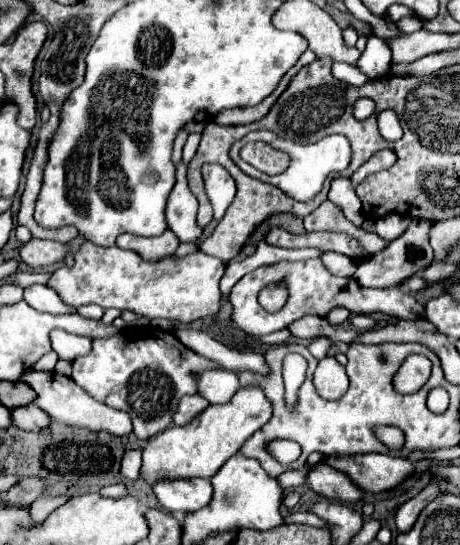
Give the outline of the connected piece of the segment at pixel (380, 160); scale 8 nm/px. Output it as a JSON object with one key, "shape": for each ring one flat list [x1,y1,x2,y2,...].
{"shape":[[380,150,376,152,366,164,362,164,354,174,350,177,353,185,358,185,364,178,374,174,374,172,380,172,380,170,388,170,390,164,396,162,396,156,392,150]]}

